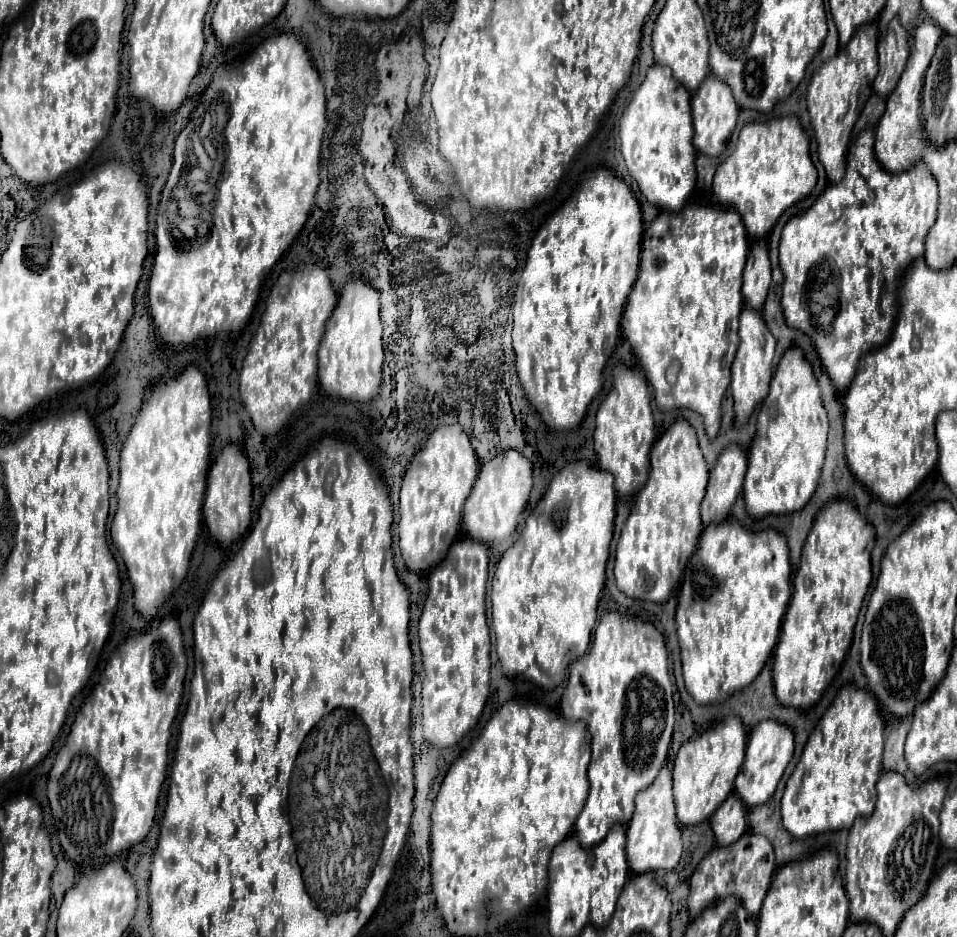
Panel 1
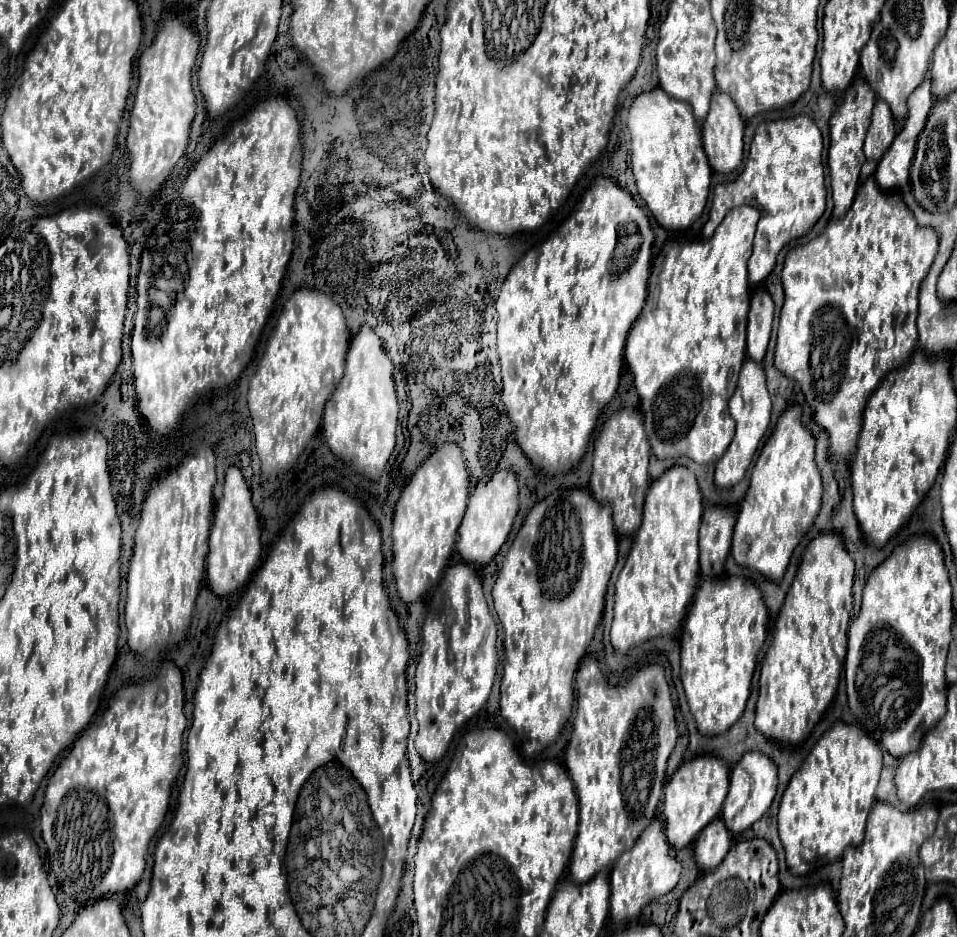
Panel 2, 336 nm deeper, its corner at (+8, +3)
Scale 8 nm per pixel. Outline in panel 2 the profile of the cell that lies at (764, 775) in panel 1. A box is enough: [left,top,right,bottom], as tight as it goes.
[721,750,777,834]

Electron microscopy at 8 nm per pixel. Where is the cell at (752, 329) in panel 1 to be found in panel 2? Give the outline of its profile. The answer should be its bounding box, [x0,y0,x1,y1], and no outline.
[715,358,771,488]

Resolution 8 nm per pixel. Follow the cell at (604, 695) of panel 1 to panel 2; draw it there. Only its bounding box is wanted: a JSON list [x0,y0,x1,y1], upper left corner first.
[565,654,677,882]

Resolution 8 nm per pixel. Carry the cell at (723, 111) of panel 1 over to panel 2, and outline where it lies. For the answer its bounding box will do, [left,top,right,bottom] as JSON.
[703,92,745,172]

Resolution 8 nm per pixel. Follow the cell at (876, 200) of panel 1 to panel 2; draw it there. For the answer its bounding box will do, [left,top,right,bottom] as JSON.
[775,176,939,460]

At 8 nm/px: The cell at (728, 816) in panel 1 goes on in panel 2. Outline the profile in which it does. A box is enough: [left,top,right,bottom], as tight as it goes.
[695,818,731,872]

